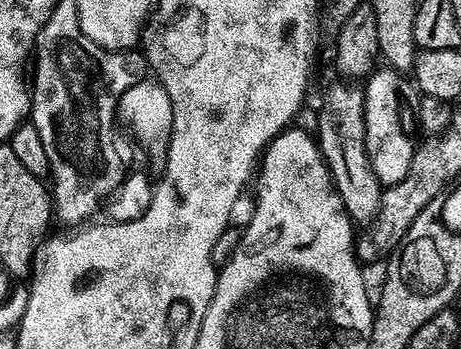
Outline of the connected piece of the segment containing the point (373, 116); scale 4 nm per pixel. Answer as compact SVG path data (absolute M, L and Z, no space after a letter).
M391 69L373 70L363 84L364 116L366 117L366 153L370 157L370 165L378 177L381 188L398 185L410 173L411 159L415 155L417 144L412 143L412 135L408 132L408 122L414 119L414 111L404 100L400 92L401 76Z

